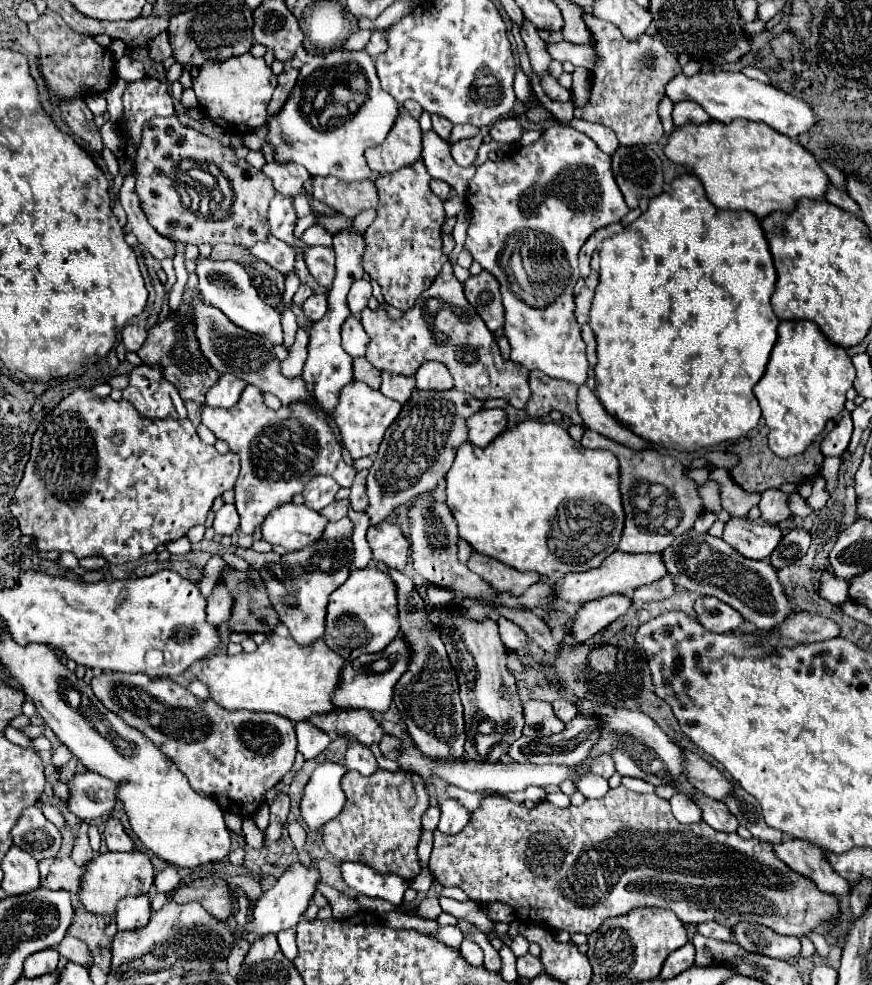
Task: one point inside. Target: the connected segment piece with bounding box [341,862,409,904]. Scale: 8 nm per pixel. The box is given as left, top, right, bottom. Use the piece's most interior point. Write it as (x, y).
(360, 878)

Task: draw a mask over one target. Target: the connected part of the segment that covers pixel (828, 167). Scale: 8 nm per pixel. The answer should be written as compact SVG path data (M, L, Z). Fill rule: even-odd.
M821 162L821 168L823 168L823 172L827 172L829 182L831 182L833 186L845 190L845 176L843 176L843 174L833 166L833 164L829 164L829 162Z

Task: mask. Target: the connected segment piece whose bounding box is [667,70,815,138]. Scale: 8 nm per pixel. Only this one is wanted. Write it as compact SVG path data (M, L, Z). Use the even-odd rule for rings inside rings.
M697 72L693 76L685 76L685 74L677 74L669 84L667 84L667 96L673 102L681 102L681 100L693 100L697 102L713 120L729 124L735 118L743 118L743 120L751 120L751 122L763 122L767 126L771 126L773 130L789 136L789 138L797 138L801 132L809 130L815 122L815 116L809 108L809 104L797 100L791 94L785 94L769 84L757 82L747 78L741 72Z

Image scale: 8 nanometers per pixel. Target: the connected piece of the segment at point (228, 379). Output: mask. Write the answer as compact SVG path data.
M223 374L219 378L219 382L207 392L205 404L211 406L211 408L231 408L231 406L237 404L237 400L241 396L241 390L245 386L247 384L241 382L239 378L233 378L231 374Z

